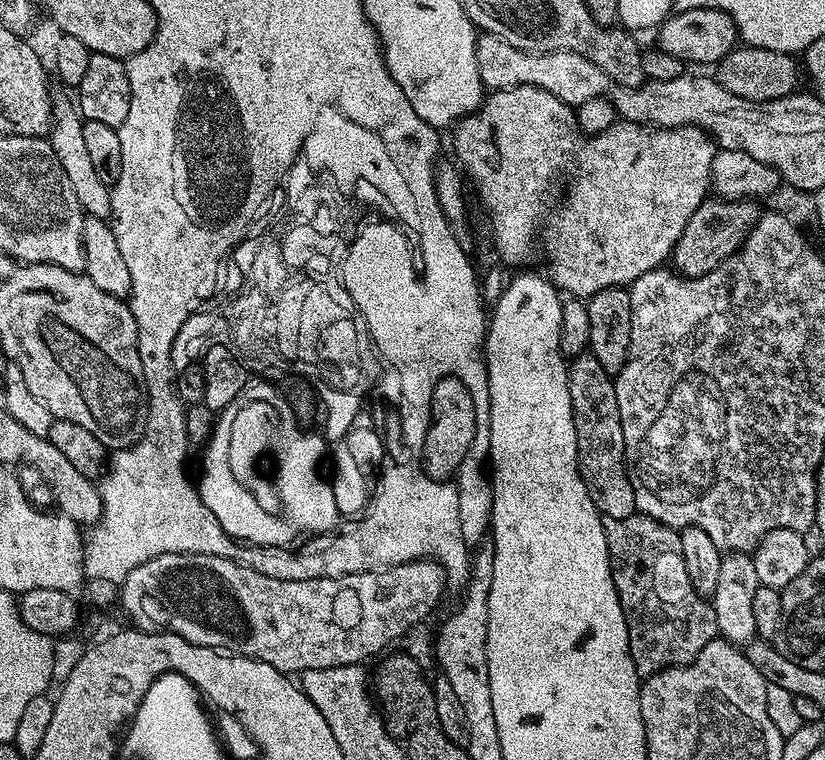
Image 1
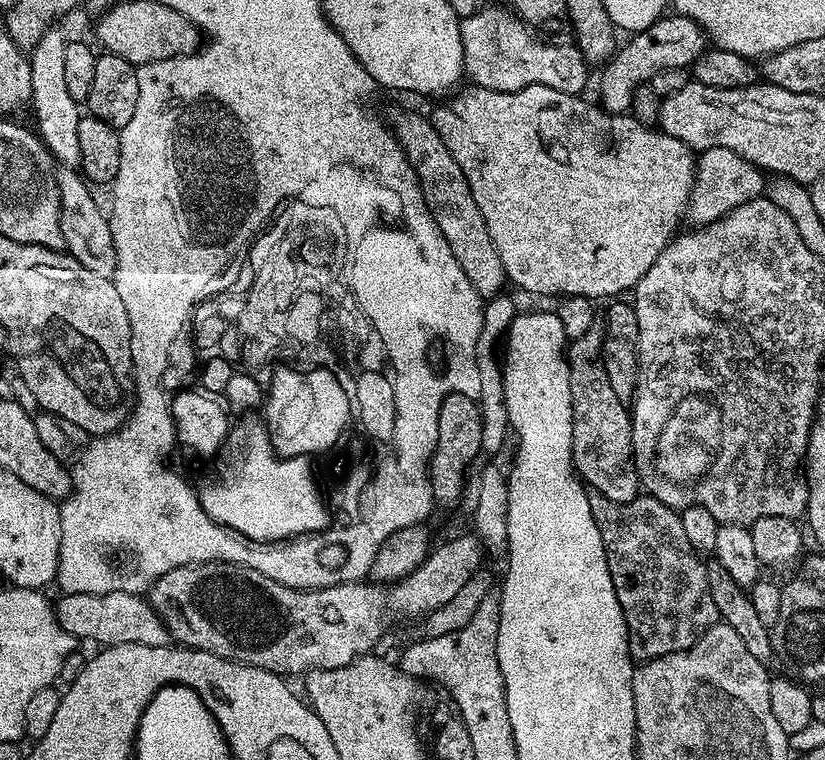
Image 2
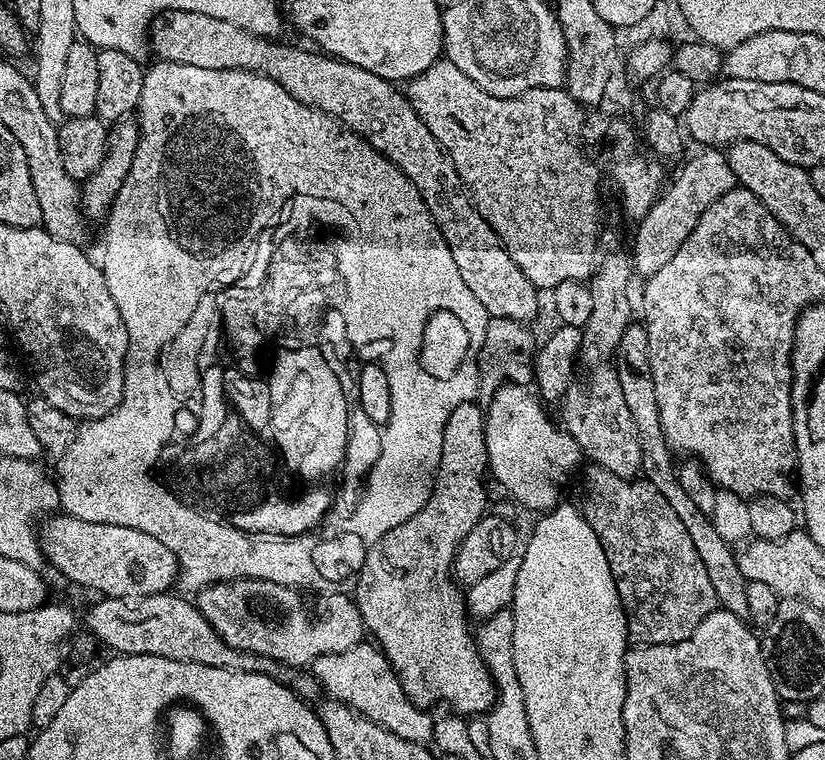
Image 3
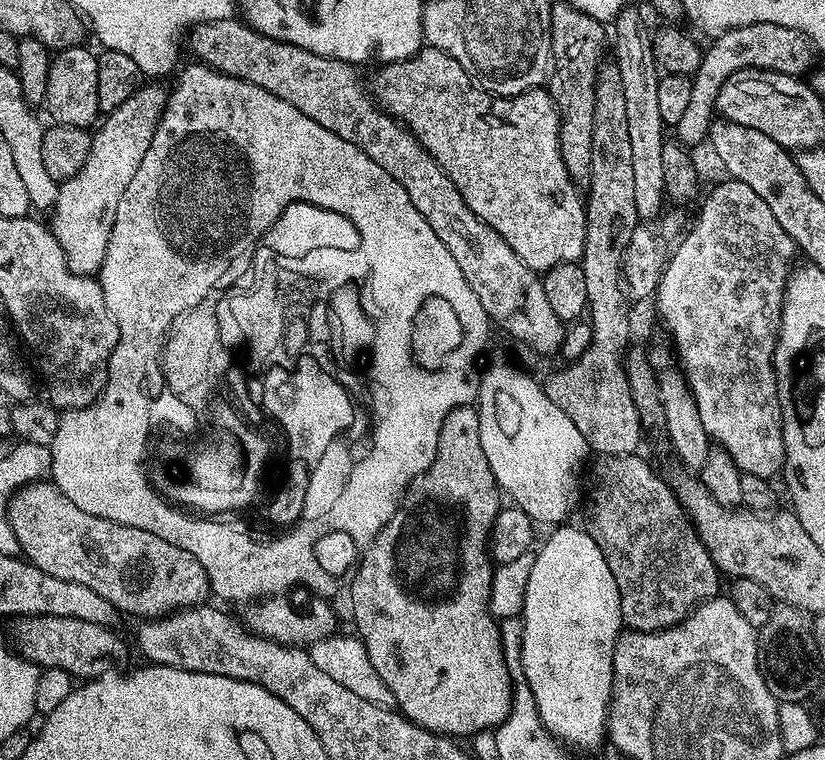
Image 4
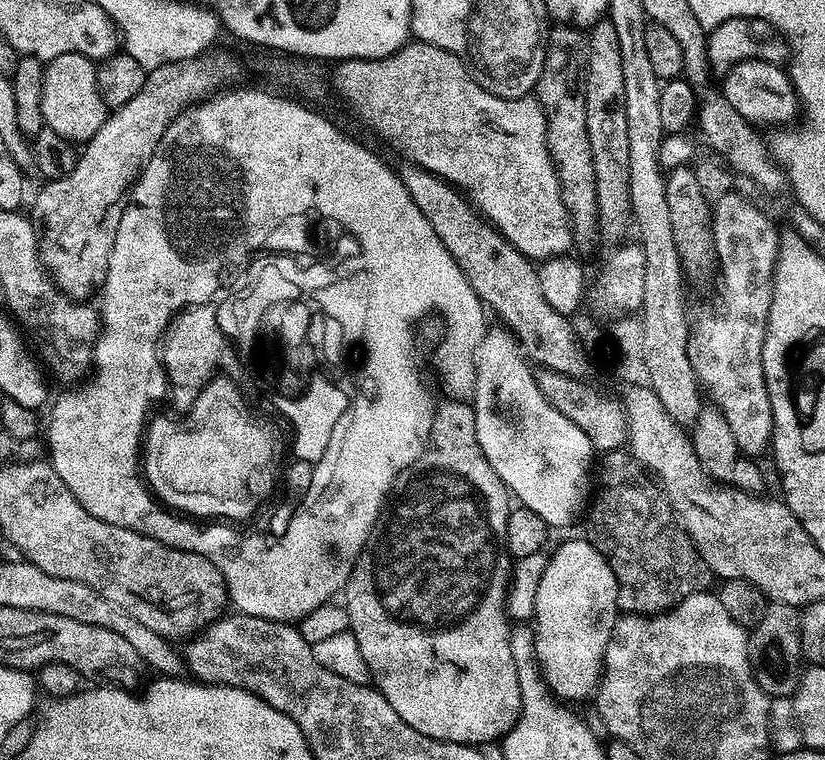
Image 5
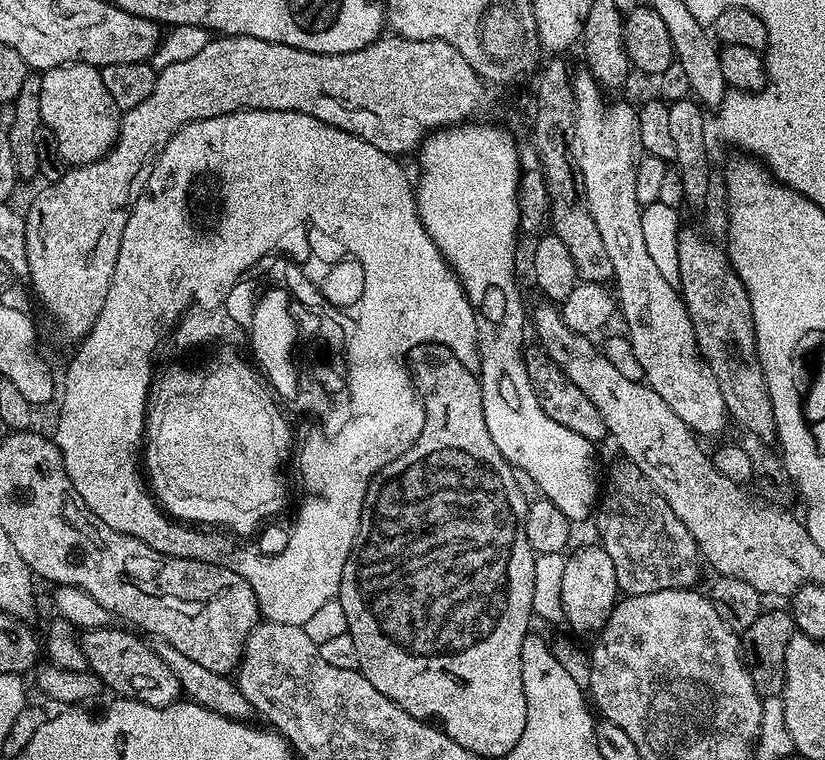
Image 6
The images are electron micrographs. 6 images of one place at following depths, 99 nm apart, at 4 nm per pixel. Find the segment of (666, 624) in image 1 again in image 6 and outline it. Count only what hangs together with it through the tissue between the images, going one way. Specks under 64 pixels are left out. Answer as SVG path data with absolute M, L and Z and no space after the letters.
M619 458L608 468L608 477L603 477L602 491L598 496L598 503L594 509L594 521L596 520L596 532L600 535L598 540L599 547L606 550L606 554L610 554L610 562L614 562L614 570L616 571L616 587L624 596L637 596L638 594L654 594L658 590L674 590L675 588L691 588L697 587L696 579L700 576L700 564L702 568L702 557L700 549L696 547L694 538L690 534L690 530L686 530L686 526L682 526L682 522L678 518L678 514L674 514L674 510L670 510L670 506L666 502L666 498L662 498L662 494L653 484L646 478L646 474L642 474L642 470L638 470L638 466L634 466L634 462L630 462L627 458Z

